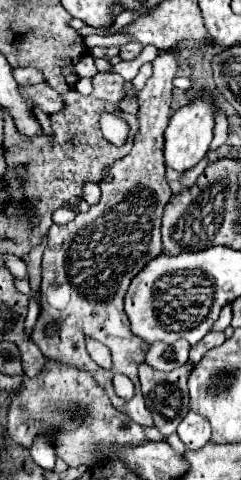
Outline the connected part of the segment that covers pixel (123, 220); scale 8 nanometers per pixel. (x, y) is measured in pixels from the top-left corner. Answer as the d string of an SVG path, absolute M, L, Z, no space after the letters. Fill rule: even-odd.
M161 52L155 62L153 62L153 76L147 80L145 88L139 92L139 132L135 134L135 142L133 142L133 150L129 156L125 156L123 160L117 160L109 172L113 174L111 182L101 182L101 202L97 206L91 206L91 210L87 214L77 214L73 222L57 226L53 224L49 228L49 242L43 254L43 282L41 282L41 314L39 320L33 328L33 342L41 348L41 352L53 360L65 362L65 364L73 364L77 368L89 370L93 374L93 378L105 388L105 392L109 394L113 406L127 414L131 420L135 420L141 426L153 426L153 418L149 416L149 410L143 404L143 396L141 396L141 386L137 380L137 366L143 362L145 352L147 352L147 342L143 342L141 338L137 338L131 328L129 328L129 320L123 312L123 298L125 292L133 280L133 276L137 272L141 272L141 268L145 268L145 264L149 264L149 260L153 260L155 256L159 256L163 252L161 246L161 216L163 216L163 208L169 202L171 196L171 188L165 180L165 158L163 158L163 134L165 134L165 124L169 122L171 116L171 88L173 88L173 78L177 74L177 56L171 52ZM55 324L57 332L53 336L47 336L47 326ZM85 336L95 338L97 342L105 344L111 350L113 356L113 368L105 370L101 366L97 366L91 356L85 350ZM113 374L125 374L131 378L131 382L135 384L135 396L133 400L125 402L121 400L111 384Z

